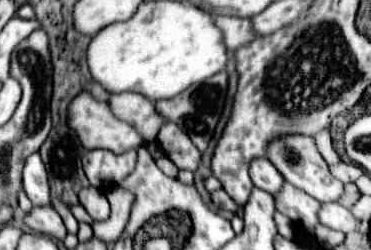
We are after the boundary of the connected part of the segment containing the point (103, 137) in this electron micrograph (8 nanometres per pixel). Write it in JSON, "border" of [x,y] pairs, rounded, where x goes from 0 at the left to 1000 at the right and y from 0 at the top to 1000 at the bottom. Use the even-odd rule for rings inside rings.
{"border":[[[213,372],[186,428],[181,428],[181,508],[208,540],[213,572],[229,596],[288,596],[305,612],[332,612],[342,596],[375,596],[385,580],[385,548],[337,484],[321,484],[305,468],[294,428],[272,404],[256,404],[240,372]]]}

